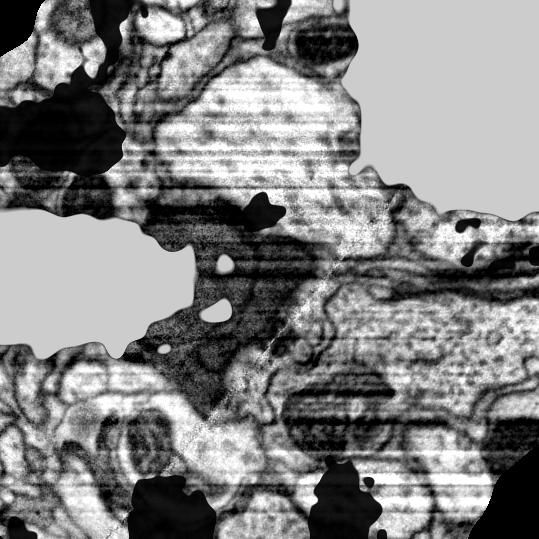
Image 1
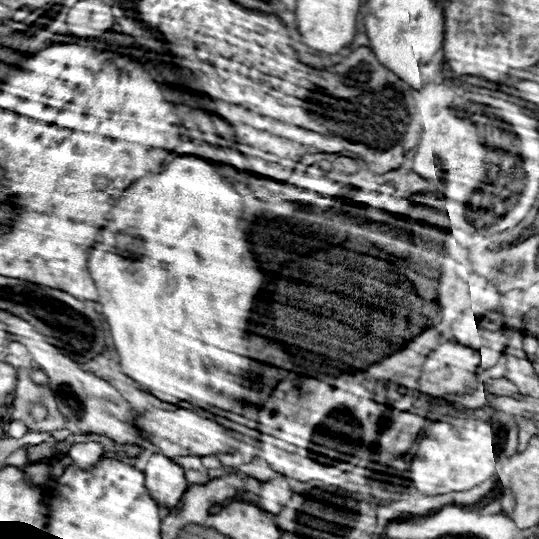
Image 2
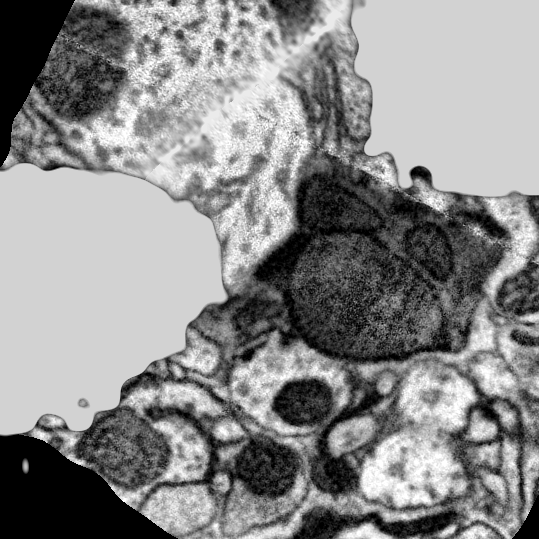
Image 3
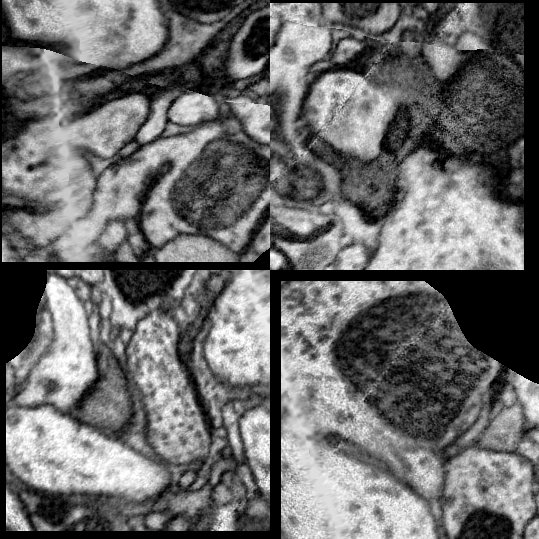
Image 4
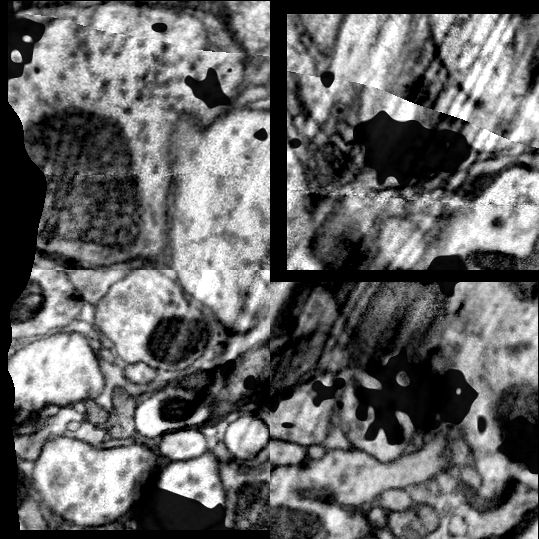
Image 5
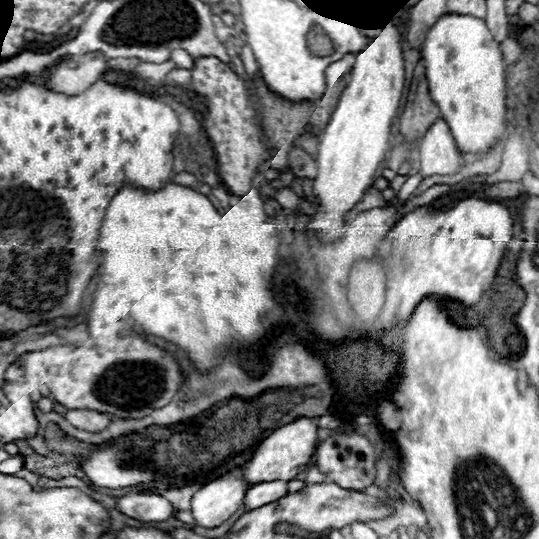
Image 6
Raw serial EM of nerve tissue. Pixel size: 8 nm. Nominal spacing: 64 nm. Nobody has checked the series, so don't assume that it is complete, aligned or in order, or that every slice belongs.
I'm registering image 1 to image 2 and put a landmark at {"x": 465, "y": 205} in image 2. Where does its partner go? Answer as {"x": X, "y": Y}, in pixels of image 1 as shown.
{"x": 163, "y": 417}

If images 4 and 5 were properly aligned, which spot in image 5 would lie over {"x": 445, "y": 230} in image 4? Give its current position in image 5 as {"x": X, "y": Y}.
{"x": 510, "y": 355}

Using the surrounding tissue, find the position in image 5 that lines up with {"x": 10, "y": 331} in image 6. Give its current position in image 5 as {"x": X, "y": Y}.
{"x": 105, "y": 269}

